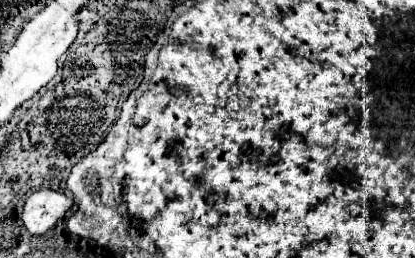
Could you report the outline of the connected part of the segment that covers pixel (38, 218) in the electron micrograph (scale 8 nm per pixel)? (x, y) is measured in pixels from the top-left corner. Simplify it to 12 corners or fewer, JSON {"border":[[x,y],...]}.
{"border":[[55,190],[33,192],[20,214],[31,234],[45,234],[73,206]]}

